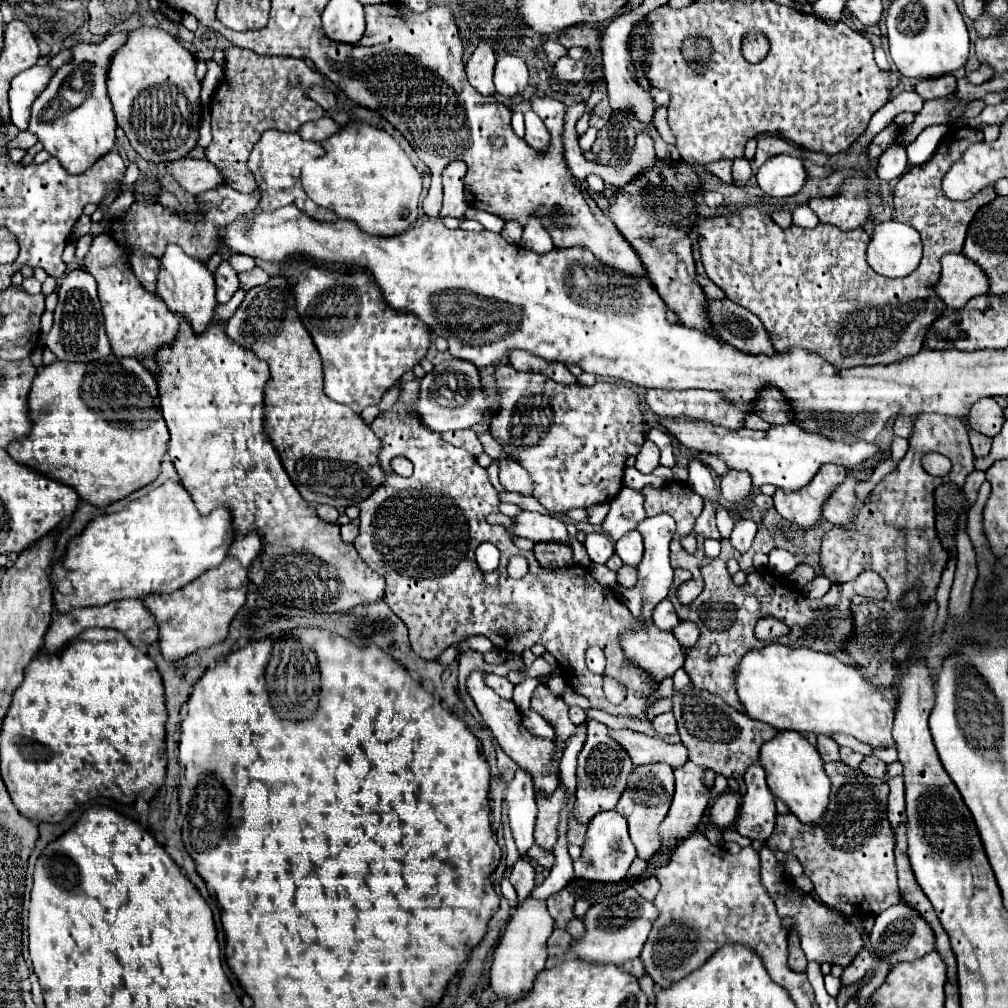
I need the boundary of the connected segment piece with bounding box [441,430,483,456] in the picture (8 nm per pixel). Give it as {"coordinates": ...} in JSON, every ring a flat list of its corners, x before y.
{"coordinates":[[451,430,451,432,445,432,441,434,441,438,453,446,459,446,459,448,465,448,467,452,471,452,473,456,479,456,483,452,481,448,481,442,477,438,477,434,473,430]]}

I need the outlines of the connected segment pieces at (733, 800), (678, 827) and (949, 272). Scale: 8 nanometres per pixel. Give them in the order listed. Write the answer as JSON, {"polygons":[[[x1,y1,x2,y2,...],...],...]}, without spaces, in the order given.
{"polygons":[[[727,790,725,794,715,798,715,804,709,810,709,820,713,826,725,830,729,828,735,818,737,818,737,808,739,808,739,794,733,790]],[[685,762,683,766,675,768,675,796,669,814,661,822,661,848,659,848,661,852,673,852,697,828,711,796,711,790,705,788,705,784,701,782,703,772,705,768,699,768,693,762]],[[945,254,941,266,941,280,935,290,947,308,959,310,971,298,989,292,989,276,963,254]]]}

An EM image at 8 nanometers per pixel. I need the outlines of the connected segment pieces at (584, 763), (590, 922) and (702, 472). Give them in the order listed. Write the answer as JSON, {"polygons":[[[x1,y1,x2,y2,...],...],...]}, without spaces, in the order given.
{"polygons":[[[587,720,587,740,583,750,579,752,579,764,577,764,577,800,573,808,573,816,577,822,591,822,591,818,599,812,613,810,619,802,627,776,633,770,633,762,627,756,627,752,607,734,607,726,597,720]],[[625,888,623,892,593,904,587,914,583,916,585,924,585,934,581,938,571,940,571,954,585,960,585,962,595,962,595,964,615,964,623,966,627,960,633,960,641,954,641,948,647,940,647,934,657,918,657,908,653,902,647,902,641,898,635,888]],[[697,458,689,460,689,484,699,496,711,498,715,510,721,506,719,498,717,498,717,490,715,490,715,482,713,482,711,470,705,464,701,464,701,460,697,460]]]}

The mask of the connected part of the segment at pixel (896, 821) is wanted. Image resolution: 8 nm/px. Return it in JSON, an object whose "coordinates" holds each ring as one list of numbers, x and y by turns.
{"coordinates":[[895,776,889,782,889,806,887,806,887,820,891,828,897,828,899,824,905,824,905,788,903,788,903,778]]}

